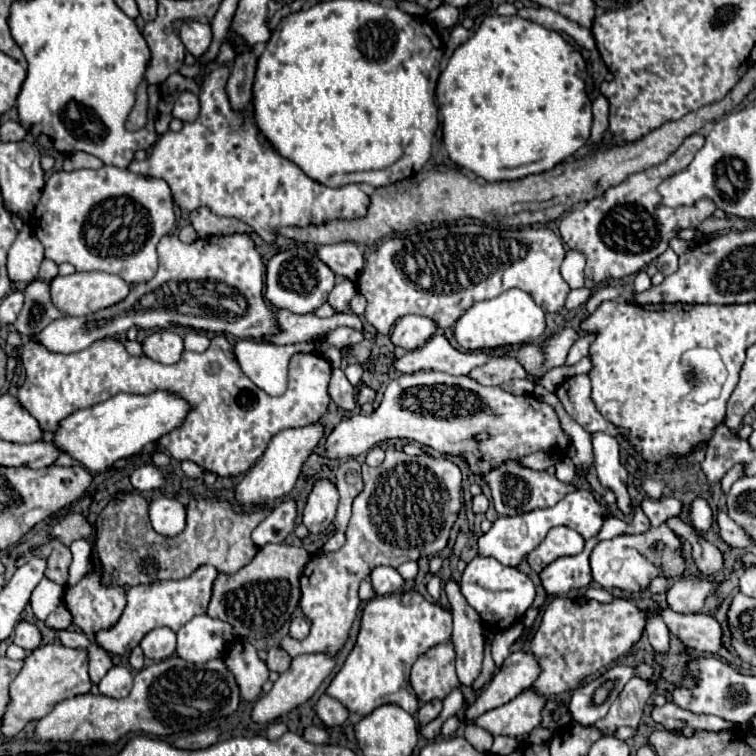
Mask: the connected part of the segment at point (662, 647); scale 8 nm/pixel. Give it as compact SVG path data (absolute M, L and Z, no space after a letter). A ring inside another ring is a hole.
M657 613L649 617L645 631L649 635L649 643L655 649L655 653L667 655L669 653L669 629L667 629L667 625L663 623L663 619Z

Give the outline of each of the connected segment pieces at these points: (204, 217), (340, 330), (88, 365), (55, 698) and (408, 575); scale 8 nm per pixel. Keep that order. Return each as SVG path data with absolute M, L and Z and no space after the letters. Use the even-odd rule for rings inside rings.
M201 207L195 211L191 211L189 221L193 225L193 229L197 231L199 237L209 237L209 235L231 235L231 233L251 233L253 229L239 221L239 219L231 219L231 217L217 217L213 215L207 207Z
M337 327L333 333L329 333L325 339L327 345L341 347L341 345L355 345L361 343L365 337L365 329L351 329L351 327Z
M215 335L211 339L211 347L205 353L183 351L181 361L175 363L175 365L155 363L145 355L133 357L125 351L123 343L119 339L113 339L113 337L95 341L87 349L83 349L79 353L69 353L69 355L51 353L41 343L27 341L25 345L21 345L21 359L23 359L23 365L25 365L27 379L19 387L17 401L39 421L39 427L45 433L55 431L59 421L63 417L67 417L69 413L73 413L77 409L91 407L91 405L95 405L95 401L107 401L115 393L145 395L145 393L153 393L153 391L169 391L169 393L183 397L189 403L191 409L189 409L189 413L183 419L183 425L179 429L173 429L171 433L159 437L155 443L161 445L163 449L167 449L175 459L179 459L179 461L189 459L189 461L197 463L199 467L203 467L203 469L207 469L215 475L221 475L221 477L245 475L245 471L257 461L257 457L263 455L263 451L267 449L273 435L277 435L279 431L289 429L289 427L303 427L303 423L317 423L319 417L327 411L327 405L331 401L331 397L327 393L327 385L329 385L329 377L331 377L331 365L321 355L293 355L293 359L289 363L289 387L287 387L287 391L281 397L271 397L263 389L259 389L241 371L241 367L235 361L233 345L223 335ZM221 389L231 395L235 407L221 407Z
M41 645L25 659L25 667L11 683L11 703L3 715L1 733L15 737L29 721L43 719L53 705L89 693L91 681L87 673L87 649L69 649L65 645Z
M407 561L405 566L399 566L397 570L401 576L405 579L406 586L409 585L409 581L413 581L418 574L418 563L416 561Z

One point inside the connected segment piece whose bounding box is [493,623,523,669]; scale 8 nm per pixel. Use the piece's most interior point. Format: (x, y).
(502, 645)

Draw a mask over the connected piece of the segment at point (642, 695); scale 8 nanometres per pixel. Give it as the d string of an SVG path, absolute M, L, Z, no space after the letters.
M631 677L631 681L625 685L625 689L619 693L619 697L613 701L609 713L599 719L593 727L599 729L603 735L611 735L617 727L637 727L641 713L649 699L657 693L657 687L653 681L643 681L641 677Z

